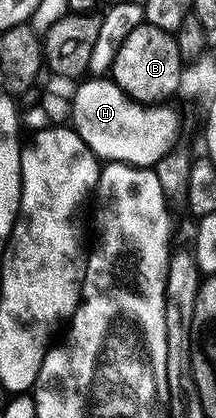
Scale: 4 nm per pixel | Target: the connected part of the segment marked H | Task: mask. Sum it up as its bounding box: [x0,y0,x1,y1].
[70,77,181,168]

